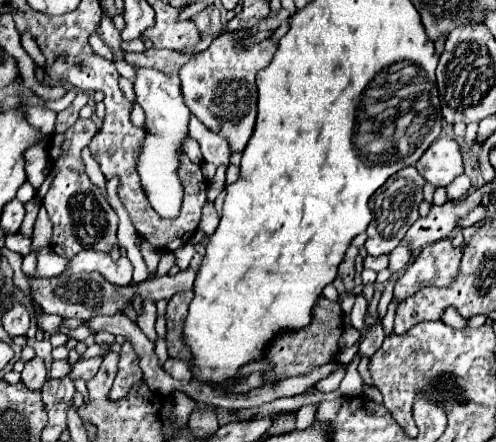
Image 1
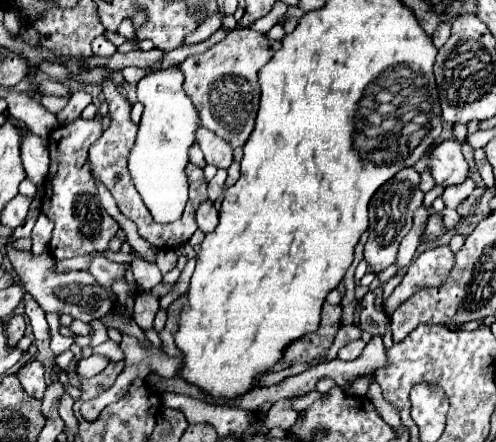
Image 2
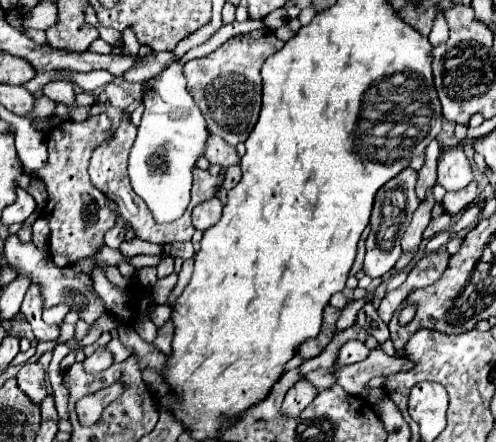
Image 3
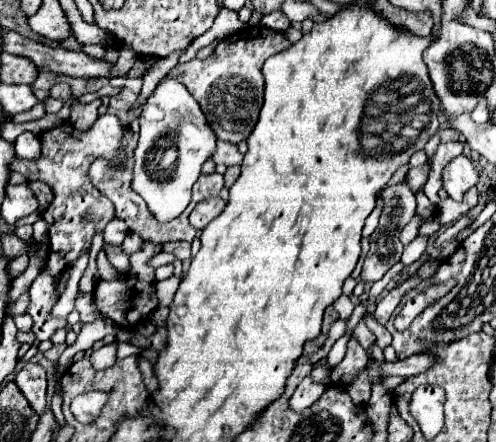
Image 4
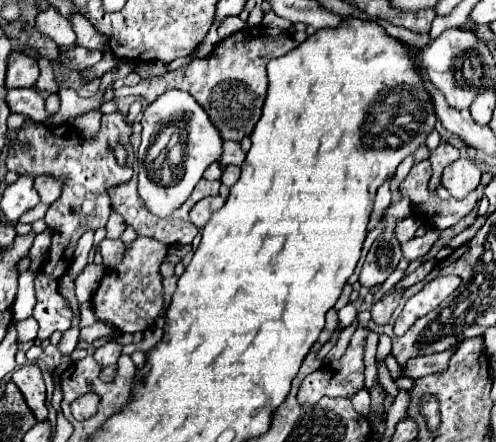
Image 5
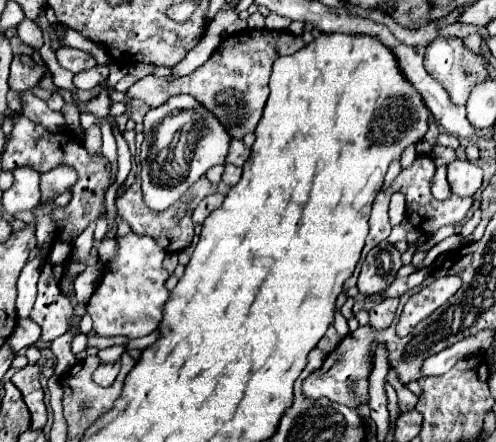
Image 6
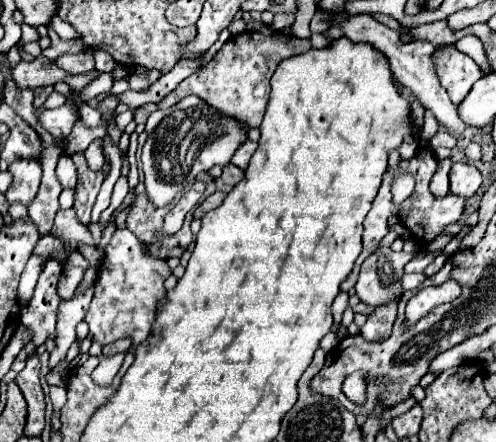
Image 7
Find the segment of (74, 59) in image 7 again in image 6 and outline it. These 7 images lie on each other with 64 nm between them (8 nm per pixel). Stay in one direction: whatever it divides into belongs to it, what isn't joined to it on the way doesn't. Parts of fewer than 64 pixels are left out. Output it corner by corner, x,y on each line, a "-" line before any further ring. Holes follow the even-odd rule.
66,46
58,48
56,50
56,58
58,58
62,68
66,68
66,70
70,70
74,74
96,66
96,58
92,54
86,54
86,52
76,50
76,48
66,48

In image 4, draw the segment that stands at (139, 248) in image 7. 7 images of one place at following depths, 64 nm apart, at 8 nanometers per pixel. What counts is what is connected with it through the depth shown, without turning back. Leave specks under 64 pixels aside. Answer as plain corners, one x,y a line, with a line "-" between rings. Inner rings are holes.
144,241
139,252
130,256
130,271
120,280
100,280
94,288
96,294
96,304
98,310
102,312
102,316
110,318
112,322
116,322
122,328
132,328
134,324
146,320
150,316
150,312
158,306
156,300
155,289
155,269
149,265
150,259
162,251
163,245
153,244
149,241
-
142,276
142,278
140,278

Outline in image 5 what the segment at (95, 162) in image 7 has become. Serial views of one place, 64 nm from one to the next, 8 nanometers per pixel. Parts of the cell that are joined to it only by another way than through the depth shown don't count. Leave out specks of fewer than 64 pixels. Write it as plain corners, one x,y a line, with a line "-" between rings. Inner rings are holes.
92,110
92,112
76,116
72,124
84,138
92,138
100,128
100,118
102,118
102,114
98,110

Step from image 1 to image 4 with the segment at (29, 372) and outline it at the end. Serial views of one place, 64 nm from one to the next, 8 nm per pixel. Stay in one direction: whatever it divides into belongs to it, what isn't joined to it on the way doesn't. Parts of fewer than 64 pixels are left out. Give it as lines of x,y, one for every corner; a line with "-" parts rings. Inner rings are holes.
28,362
14,378
14,382
20,386
22,394
28,398
30,406
42,414
46,408
46,372
40,364

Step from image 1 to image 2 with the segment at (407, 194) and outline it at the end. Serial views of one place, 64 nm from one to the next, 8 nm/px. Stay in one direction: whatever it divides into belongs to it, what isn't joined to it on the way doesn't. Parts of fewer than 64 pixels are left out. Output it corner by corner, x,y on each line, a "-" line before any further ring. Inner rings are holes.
404,168
392,178
392,182
384,184
384,188
380,188
380,192
376,192
376,196
370,202
370,228
368,228
368,242
364,244
364,258
370,264
370,270
374,274
378,274
380,270
394,264
396,250
398,250
402,238
412,228
416,204
420,208
422,198
424,198
418,184
420,184
420,174
414,168

